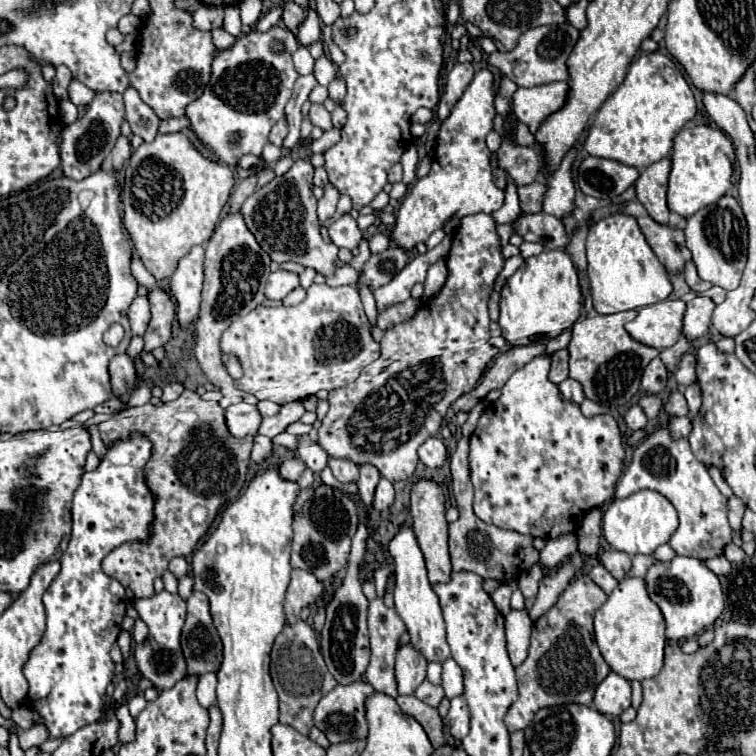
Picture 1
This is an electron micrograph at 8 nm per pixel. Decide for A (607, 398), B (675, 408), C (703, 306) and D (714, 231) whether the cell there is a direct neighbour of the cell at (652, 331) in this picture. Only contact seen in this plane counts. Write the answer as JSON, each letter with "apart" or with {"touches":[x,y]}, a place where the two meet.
{"A":{"touches":[637,340]},"B":"apart","C":{"touches":[683,318]},"D":"apart"}

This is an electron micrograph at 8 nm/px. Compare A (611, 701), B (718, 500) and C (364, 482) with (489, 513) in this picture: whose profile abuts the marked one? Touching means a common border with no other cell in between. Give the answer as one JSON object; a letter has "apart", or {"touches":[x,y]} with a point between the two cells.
{"A":"apart","B":{"touches":[616,484]},"C":"apart"}

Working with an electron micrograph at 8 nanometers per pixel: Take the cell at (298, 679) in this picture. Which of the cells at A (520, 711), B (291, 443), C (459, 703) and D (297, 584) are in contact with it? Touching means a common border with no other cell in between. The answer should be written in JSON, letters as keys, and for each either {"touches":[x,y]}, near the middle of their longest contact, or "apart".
{"A":"apart","B":"apart","C":"apart","D":{"touches":[292,624]}}

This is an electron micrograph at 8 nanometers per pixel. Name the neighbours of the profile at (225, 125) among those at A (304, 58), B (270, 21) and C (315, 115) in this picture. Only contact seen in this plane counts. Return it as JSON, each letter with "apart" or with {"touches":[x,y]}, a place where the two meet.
{"A":{"touches":[293,62]},"B":{"touches":[266,31]},"C":"apart"}

